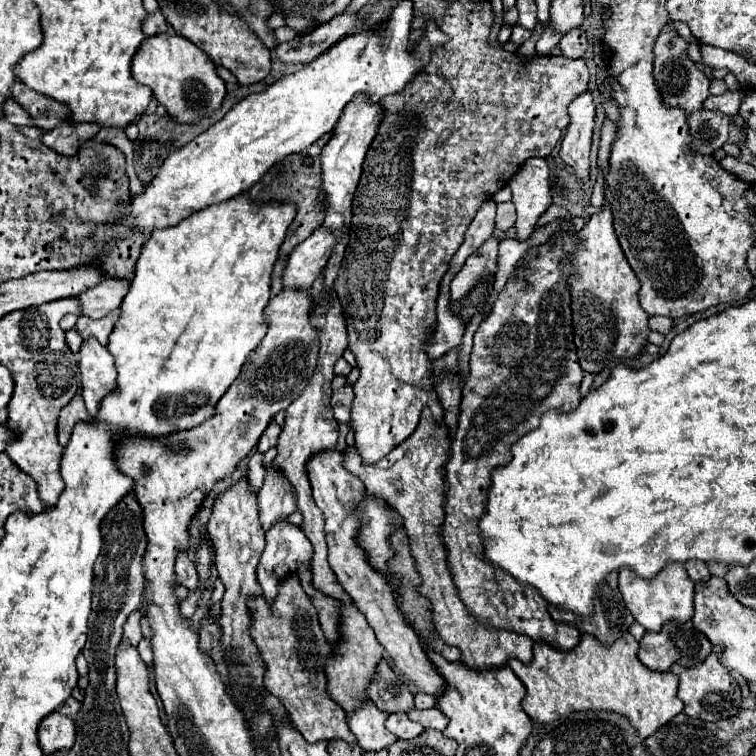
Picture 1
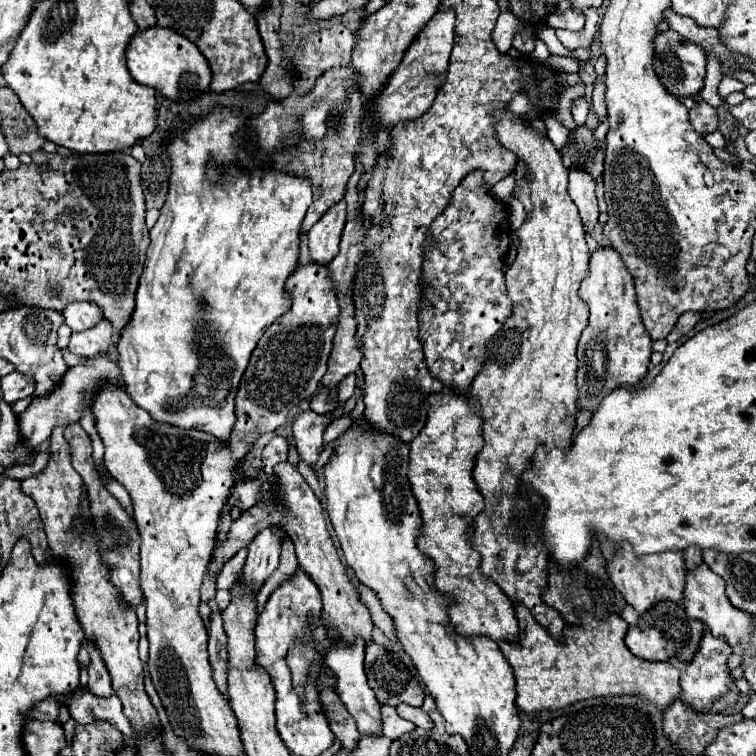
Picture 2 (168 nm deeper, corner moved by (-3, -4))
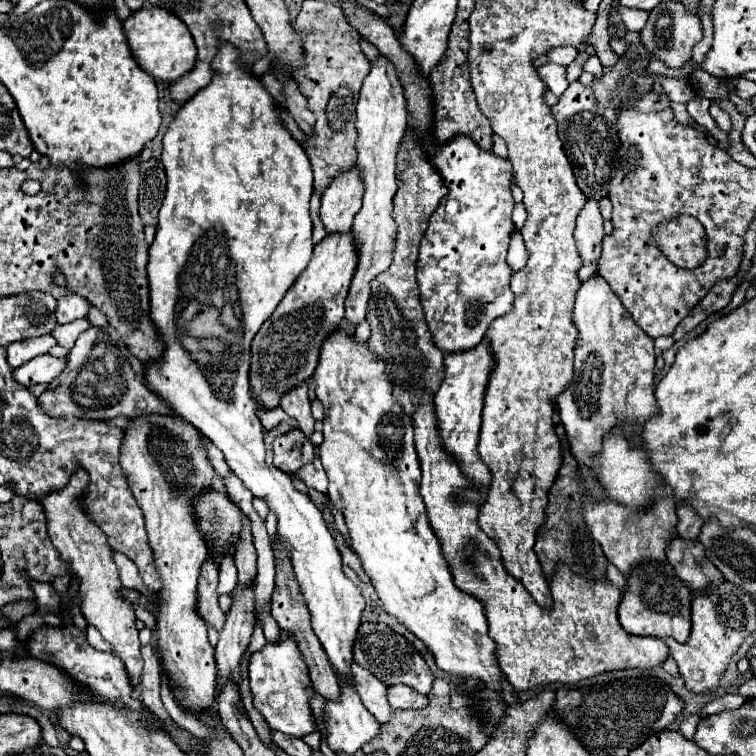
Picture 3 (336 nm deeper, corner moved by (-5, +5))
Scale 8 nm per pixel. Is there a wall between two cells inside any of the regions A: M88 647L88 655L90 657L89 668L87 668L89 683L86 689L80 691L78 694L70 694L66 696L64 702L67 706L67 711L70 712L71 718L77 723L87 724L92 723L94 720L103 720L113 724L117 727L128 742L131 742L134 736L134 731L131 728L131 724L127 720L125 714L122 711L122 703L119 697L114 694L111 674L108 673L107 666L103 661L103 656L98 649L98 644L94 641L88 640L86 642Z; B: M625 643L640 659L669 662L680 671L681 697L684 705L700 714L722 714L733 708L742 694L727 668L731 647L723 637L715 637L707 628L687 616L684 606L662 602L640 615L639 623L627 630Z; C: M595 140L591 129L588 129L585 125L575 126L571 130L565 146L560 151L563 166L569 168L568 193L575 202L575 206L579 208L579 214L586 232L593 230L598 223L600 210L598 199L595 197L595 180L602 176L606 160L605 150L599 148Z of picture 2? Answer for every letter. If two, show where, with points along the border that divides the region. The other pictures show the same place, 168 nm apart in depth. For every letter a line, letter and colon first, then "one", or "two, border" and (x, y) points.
A: two, border (85, 690), (104, 698), (114, 694)
B: two, border (705, 628), (698, 650), (692, 659), (681, 661), (673, 657), (667, 661)
C: two, border (569, 168), (573, 164), (578, 163), (594, 180)

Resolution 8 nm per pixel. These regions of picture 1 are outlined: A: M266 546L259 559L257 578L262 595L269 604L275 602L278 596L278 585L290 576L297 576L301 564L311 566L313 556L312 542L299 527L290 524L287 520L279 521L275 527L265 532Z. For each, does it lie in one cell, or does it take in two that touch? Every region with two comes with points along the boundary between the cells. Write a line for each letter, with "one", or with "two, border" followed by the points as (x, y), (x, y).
A: one

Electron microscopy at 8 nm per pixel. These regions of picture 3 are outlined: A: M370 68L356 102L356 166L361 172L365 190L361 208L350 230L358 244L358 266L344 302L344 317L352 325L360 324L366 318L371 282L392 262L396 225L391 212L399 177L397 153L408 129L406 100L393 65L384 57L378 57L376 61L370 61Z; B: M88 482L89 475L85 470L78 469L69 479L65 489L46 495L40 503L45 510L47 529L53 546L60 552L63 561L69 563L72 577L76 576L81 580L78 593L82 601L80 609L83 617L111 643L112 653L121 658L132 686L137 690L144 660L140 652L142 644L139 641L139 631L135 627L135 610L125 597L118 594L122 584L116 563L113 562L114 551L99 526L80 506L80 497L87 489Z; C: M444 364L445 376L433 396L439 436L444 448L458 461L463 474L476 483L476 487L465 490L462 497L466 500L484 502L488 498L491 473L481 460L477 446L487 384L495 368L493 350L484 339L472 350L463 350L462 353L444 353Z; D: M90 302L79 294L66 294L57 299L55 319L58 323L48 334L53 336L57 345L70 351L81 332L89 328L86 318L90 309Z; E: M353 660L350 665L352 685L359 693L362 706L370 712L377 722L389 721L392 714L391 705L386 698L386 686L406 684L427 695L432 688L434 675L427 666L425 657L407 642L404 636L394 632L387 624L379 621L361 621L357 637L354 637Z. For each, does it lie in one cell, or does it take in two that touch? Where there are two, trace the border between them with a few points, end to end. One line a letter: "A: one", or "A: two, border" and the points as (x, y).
A: one
B: one
C: one
D: two, border (85, 318), (77, 318), (73, 321), (58, 324)
E: two, border (354, 662), (368, 669), (385, 687)

